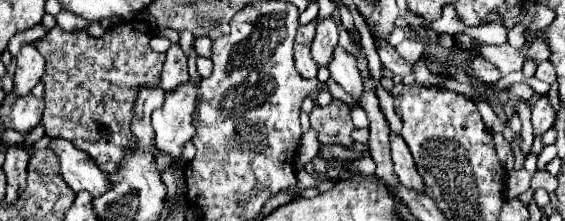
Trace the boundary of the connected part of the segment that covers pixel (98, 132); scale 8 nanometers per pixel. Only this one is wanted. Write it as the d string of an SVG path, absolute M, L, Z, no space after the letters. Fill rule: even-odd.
M132 18L108 28L100 38L92 38L86 30L66 32L60 26L54 26L44 38L34 42L38 52L46 58L46 74L42 76L42 82L46 84L46 108L42 116L46 136L70 140L76 148L90 154L96 166L106 174L114 174L118 170L122 152L126 152L126 144L130 144L130 120L134 120L134 98L138 98L140 88L160 86L162 82L160 74L166 56L150 48L150 38L152 30L148 22Z

